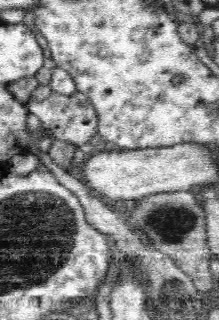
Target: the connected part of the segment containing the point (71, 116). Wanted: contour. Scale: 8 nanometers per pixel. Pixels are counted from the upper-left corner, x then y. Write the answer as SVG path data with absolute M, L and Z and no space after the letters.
M78 90L70 95L64 95L52 91L48 97L42 101L34 101L29 98L25 102L29 109L29 113L34 113L39 117L42 128L51 131L54 139L60 141L68 141L78 146L84 143L90 143L92 137L98 133L98 116L96 110L88 98L88 94L84 94Z

